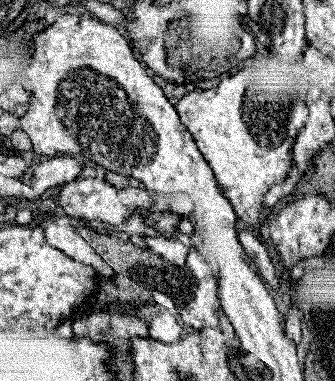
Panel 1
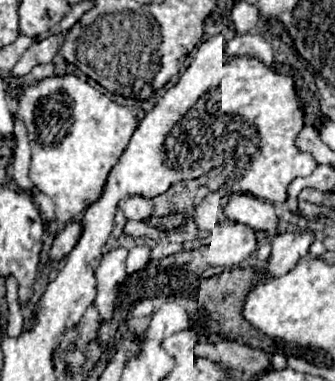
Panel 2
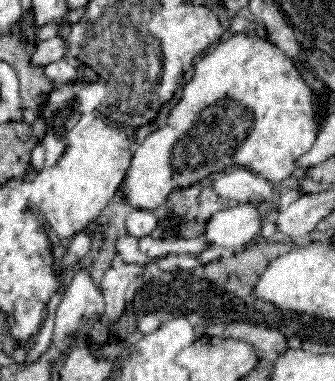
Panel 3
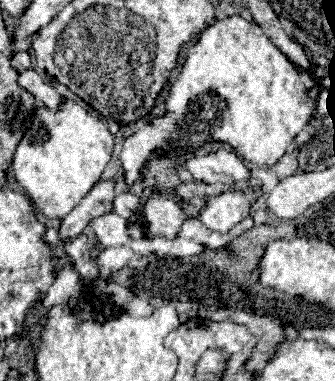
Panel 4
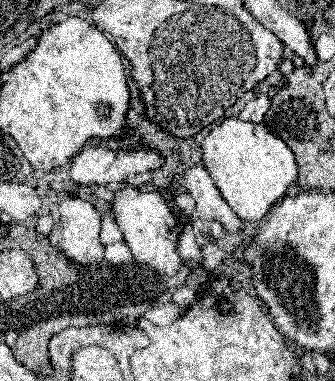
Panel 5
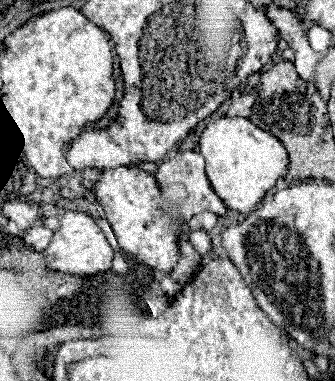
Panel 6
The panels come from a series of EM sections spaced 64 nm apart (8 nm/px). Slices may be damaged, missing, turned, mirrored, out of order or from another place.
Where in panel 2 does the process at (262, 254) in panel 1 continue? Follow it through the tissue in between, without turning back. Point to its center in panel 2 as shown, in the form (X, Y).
(67, 238)

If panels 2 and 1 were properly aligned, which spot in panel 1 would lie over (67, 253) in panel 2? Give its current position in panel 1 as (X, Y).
(242, 252)

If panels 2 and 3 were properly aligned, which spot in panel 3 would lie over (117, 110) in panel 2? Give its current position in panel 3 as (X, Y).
(113, 127)

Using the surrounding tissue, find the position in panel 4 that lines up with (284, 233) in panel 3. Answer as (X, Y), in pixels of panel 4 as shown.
(269, 217)

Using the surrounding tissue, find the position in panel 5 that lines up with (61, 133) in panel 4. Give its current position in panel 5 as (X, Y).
(250, 136)

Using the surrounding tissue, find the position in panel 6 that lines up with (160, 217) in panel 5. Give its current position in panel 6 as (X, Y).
(154, 207)

